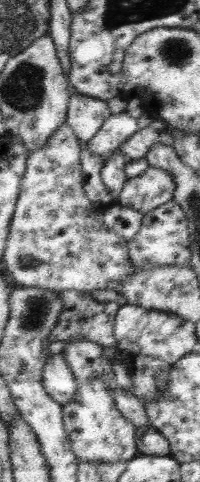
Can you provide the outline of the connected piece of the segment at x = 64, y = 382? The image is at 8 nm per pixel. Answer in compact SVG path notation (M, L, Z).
M62 354L49 356L43 368L43 387L61 407L71 402L78 390L77 379Z

